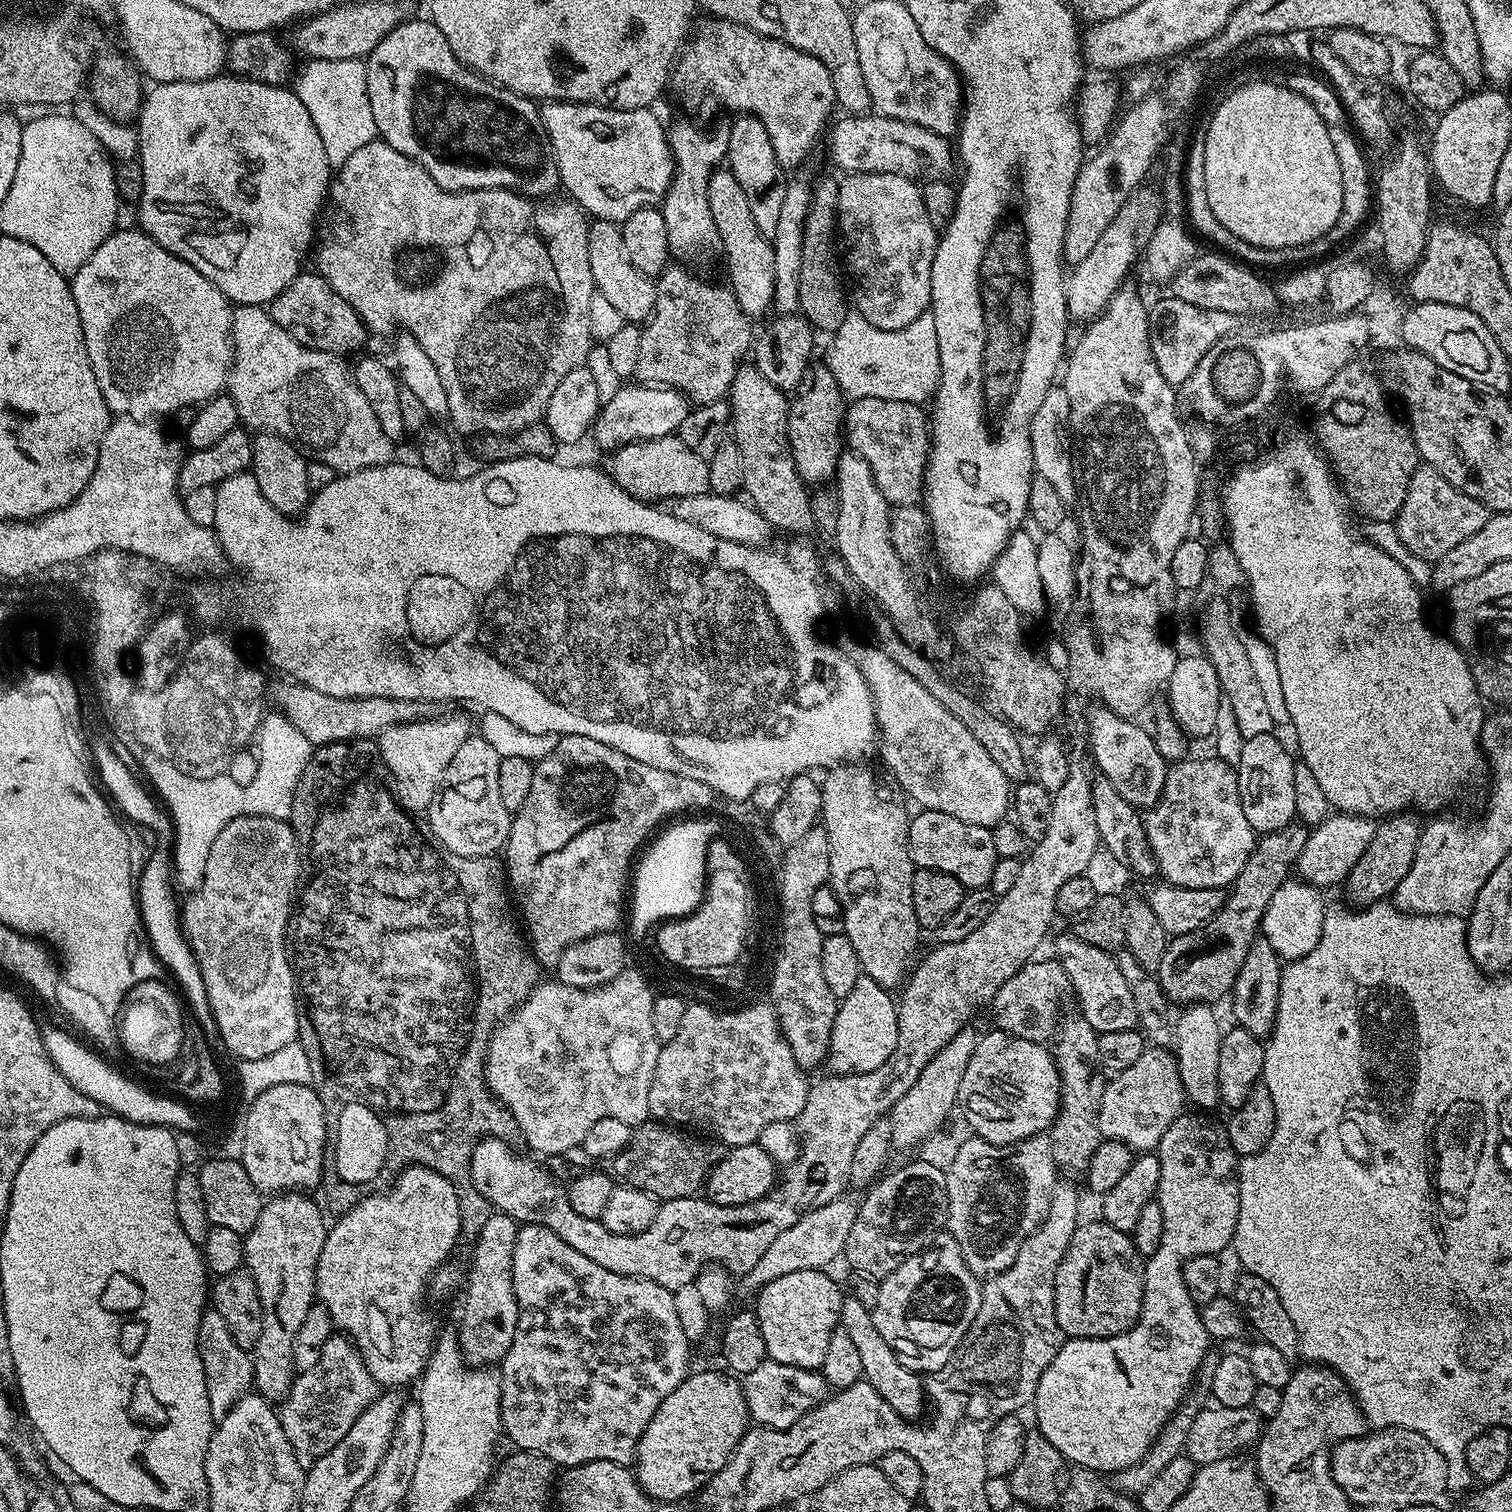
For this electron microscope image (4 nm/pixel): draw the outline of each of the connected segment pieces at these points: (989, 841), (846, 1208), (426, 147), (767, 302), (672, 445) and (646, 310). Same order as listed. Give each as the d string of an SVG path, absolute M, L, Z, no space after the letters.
M920 810L917 813L908 822L908 853L913 865L950 874L968 890L989 887L998 859L992 829L962 822L962 818L938 810Z
M849 1198L831 1200L826 1206L818 1206L813 1212L807 1212L790 1230L778 1234L774 1242L770 1242L766 1254L758 1258L758 1263L750 1271L744 1273L742 1283L748 1288L759 1290L774 1278L782 1278L782 1274L790 1274L794 1270L824 1270L837 1259L841 1259L846 1238L850 1238L850 1226L854 1226L857 1201Z
M409 18L390 30L366 58L366 86L379 139L416 160L447 192L505 188L522 196L551 197L555 193L552 191L561 187L560 175L537 101L501 88L460 64L446 38L442 38L442 30L431 19L416 19Z
M721 166L712 173L706 186L706 198L710 200L710 214L718 230L722 257L728 263L727 283L732 289L738 306L750 318L757 318L772 308L774 298L774 250L772 241L758 230L750 214L750 202L746 199L746 190L742 190L738 178L727 166Z
M673 434L662 438L635 440L615 449L611 456L610 475L612 480L619 488L626 490L637 500L645 502L664 502L660 500L665 500L665 502L671 502L678 498L686 498L690 494L702 494L709 491L710 470L708 469L708 461L702 459L698 454L694 454L694 450L690 450L690 446L686 446L686 442L682 442L679 435Z
M593 219L589 223L590 274L596 292L618 310L625 322L644 322L652 315L656 285L653 277L634 270L634 262L630 262L630 254L626 254L626 242L622 242L620 229L619 223L610 220Z

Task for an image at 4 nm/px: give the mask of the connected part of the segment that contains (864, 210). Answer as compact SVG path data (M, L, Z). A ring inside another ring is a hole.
M854 172L845 175L840 180L836 199L836 227L842 245L842 264L850 281L851 303L870 326L878 330L902 330L923 312L929 311L938 230L930 226L930 217L926 215L926 206L922 206L922 194L915 179L890 173Z

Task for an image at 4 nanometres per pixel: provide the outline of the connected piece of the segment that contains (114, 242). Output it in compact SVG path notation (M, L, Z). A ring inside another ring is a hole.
M117 230L113 232L98 250L94 250L92 257L76 271L71 277L72 293L74 294L74 306L78 306L78 318L82 318L82 334L86 338L86 354L90 354L90 366L94 370L94 378L98 378L98 390L102 390L102 398L106 398L106 406L109 413L120 418L138 420L141 422L151 421L151 416L168 416L171 412L180 412L183 408L195 409L207 400L212 400L225 391L230 375L230 369L234 363L232 355L232 314L233 305L194 266L182 262L170 250L158 246L154 238L150 238L142 230Z

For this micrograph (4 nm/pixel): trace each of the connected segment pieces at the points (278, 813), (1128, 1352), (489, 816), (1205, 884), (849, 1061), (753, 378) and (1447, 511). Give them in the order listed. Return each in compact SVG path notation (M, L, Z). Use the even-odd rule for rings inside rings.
M277 715L275 719L265 718L260 721L258 736L258 744L260 740L260 752L258 751L260 765L254 782L246 785L234 782L234 778L230 778L227 774L205 780L195 780L184 774L182 770L178 770L178 766L158 758L154 753L149 751L143 753L144 772L148 775L148 778L146 777L147 783L151 785L155 795L159 797L164 808L167 809L175 829L172 849L174 880L180 888L181 886L185 888L185 893L197 892L202 886L202 878L206 878L206 858L210 858L210 846L214 846L214 838L218 838L222 826L229 824L235 816L273 816L279 820L288 820L291 817L296 787L310 762L314 745L306 738L306 734L302 734L302 730L298 730L298 726L291 724L285 716Z
M1182 1114L1175 1122L1168 1127L1166 1134L1162 1134L1158 1145L1158 1155L1160 1157L1160 1165L1162 1166L1162 1178L1158 1182L1158 1190L1156 1191L1156 1201L1162 1206L1162 1242L1158 1246L1158 1250L1154 1250L1152 1256L1147 1257L1144 1262L1144 1297L1142 1298L1142 1310L1140 1317L1135 1326L1128 1332L1123 1332L1117 1336L1110 1338L1102 1338L1101 1340L1078 1340L1068 1338L1063 1341L1058 1350L1058 1354L1054 1354L1054 1358L1050 1362L1050 1366L1046 1366L1046 1370L1042 1374L1042 1378L1036 1387L1036 1398L1034 1401L1034 1409L1036 1408L1036 1424L1035 1427L1050 1442L1050 1446L1054 1446L1063 1454L1064 1458L1071 1461L1073 1465L1082 1469L1091 1470L1096 1474L1104 1474L1100 1472L1108 1472L1107 1474L1115 1474L1122 1471L1126 1466L1134 1466L1134 1462L1138 1462L1150 1450L1150 1446L1156 1440L1156 1436L1162 1430L1162 1426L1169 1418L1176 1413L1176 1408L1188 1395L1196 1378L1196 1372L1200 1368L1200 1364L1204 1361L1204 1357L1209 1355L1210 1337L1206 1334L1206 1326L1202 1326L1202 1318L1200 1317L1200 1308L1190 1298L1190 1290L1186 1290L1186 1282L1184 1281L1184 1263L1190 1258L1198 1258L1199 1256L1215 1256L1223 1253L1223 1248L1233 1243L1236 1239L1236 1223L1238 1222L1238 1210L1240 1209L1240 1195L1238 1194L1238 1178L1236 1170L1238 1167L1238 1157L1236 1151L1230 1146L1230 1138L1228 1137L1227 1127L1223 1123L1215 1124L1211 1120L1211 1115L1198 1114L1202 1116L1188 1116Z
M473 734L458 746L458 754L446 766L446 774L436 792L434 802L428 807L426 819L432 827L434 835L440 839L439 847L445 853L469 858L471 856L496 856L507 845L508 835L512 829L513 813L508 812L502 804L501 791L499 790L499 762L501 756L490 742L486 742L478 734Z
M1212 754L1205 760L1188 759L1181 758L1169 767L1160 801L1143 813L1146 838L1159 875L1167 883L1187 888L1224 890L1242 873L1243 866L1255 850L1258 833L1250 826L1250 822L1246 822L1246 810L1242 810L1235 767Z
M861 973L852 991L837 1005L831 1038L828 1044L827 1067L833 1075L854 1076L870 1073L882 1066L897 1049L897 1003L892 994L874 978Z
M742 364L736 370L728 401L730 436L738 446L747 499L775 531L811 533L816 523L814 514L810 514L810 492L797 474L789 446L789 397L767 381L755 365Z
M1420 466L1410 478L1406 502L1402 502L1402 510L1394 523L1402 542L1406 542L1406 546L1410 546L1418 558L1435 562L1442 558L1442 554L1450 554L1458 542L1466 542L1466 538L1478 534L1478 530L1486 526L1489 515L1489 509L1482 502L1450 486L1450 482L1446 482L1438 470Z

